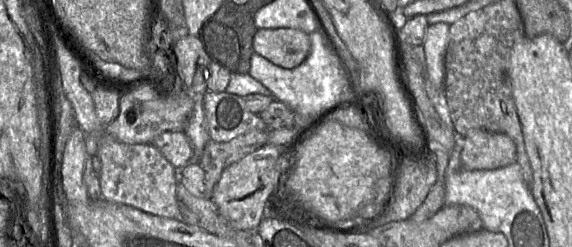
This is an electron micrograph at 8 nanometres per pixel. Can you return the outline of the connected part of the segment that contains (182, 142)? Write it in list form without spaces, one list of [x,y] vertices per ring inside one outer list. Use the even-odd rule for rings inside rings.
[[[167,131],[157,136],[152,145],[179,172],[192,162],[193,148],[184,131]]]

